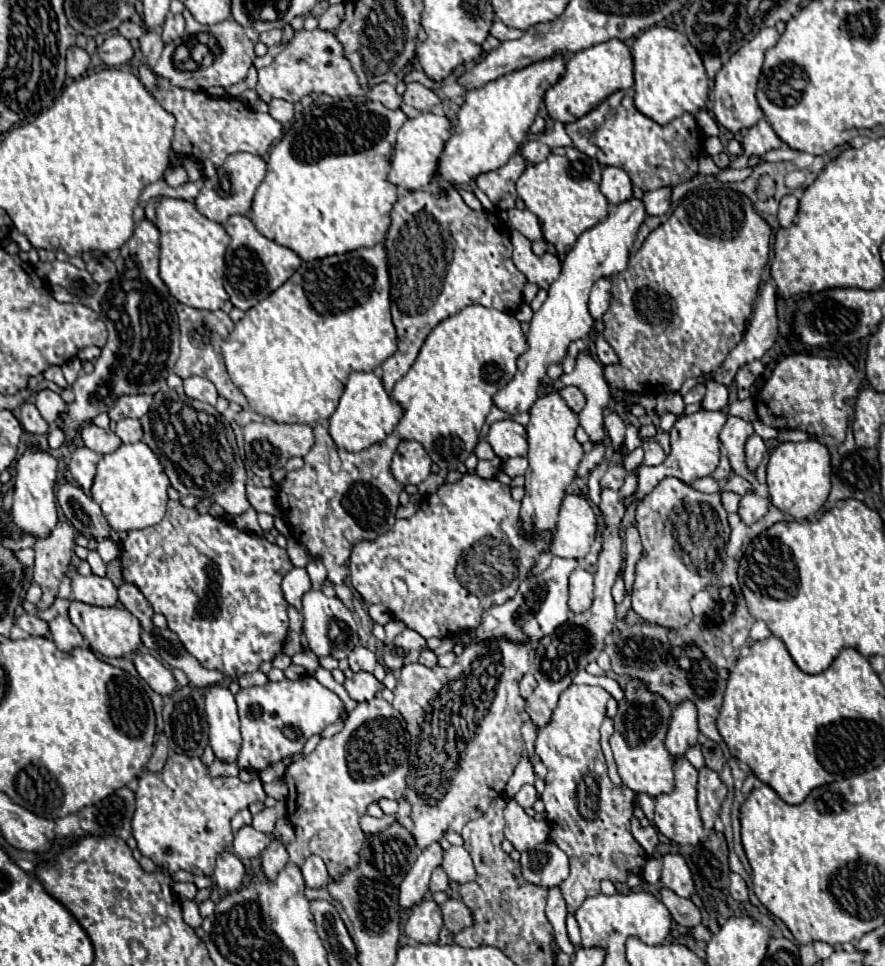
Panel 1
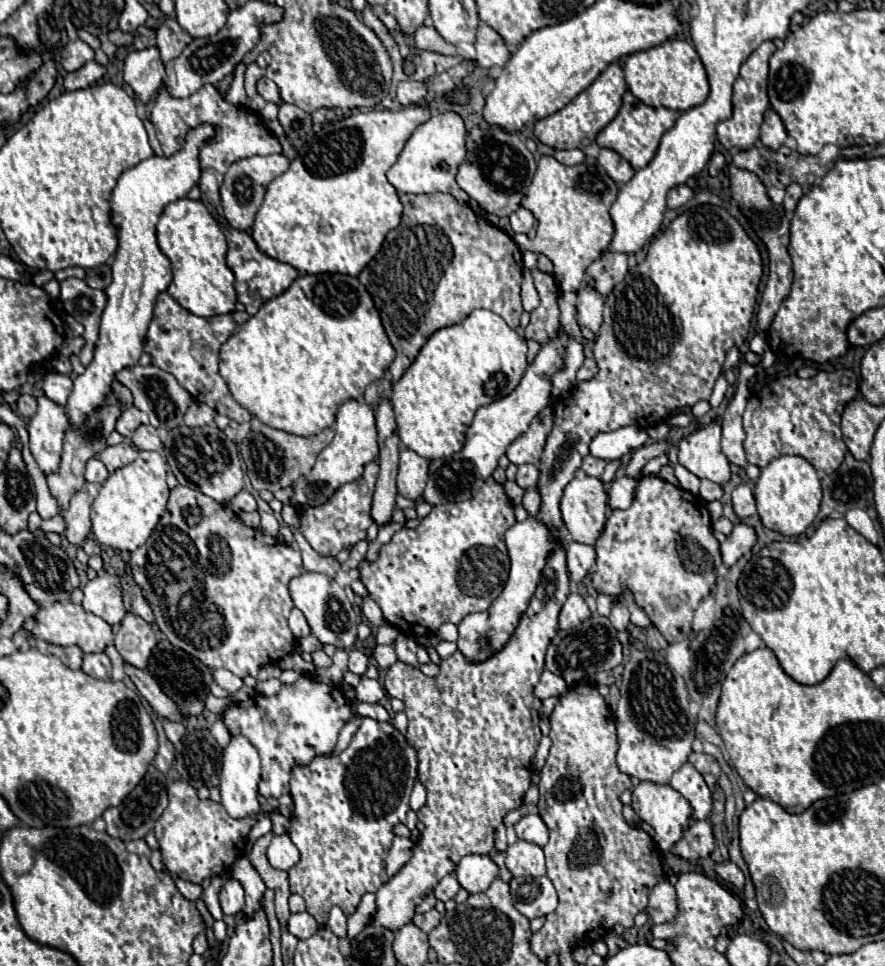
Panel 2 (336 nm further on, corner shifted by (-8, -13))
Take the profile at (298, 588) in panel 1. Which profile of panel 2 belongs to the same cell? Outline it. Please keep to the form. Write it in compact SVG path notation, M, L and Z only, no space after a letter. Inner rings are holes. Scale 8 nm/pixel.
M292 609L288 623L290 623L290 629L292 629L292 633L294 633L296 639L302 639L302 637L308 637L310 635L310 627L308 627L306 617L302 615L302 611Z

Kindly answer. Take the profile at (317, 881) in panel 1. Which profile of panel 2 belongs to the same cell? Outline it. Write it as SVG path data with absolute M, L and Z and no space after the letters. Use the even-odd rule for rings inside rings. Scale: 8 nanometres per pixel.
M332 907L332 909L330 909L328 927L334 931L336 937L340 937L340 939L346 937L346 915L342 913L340 907Z

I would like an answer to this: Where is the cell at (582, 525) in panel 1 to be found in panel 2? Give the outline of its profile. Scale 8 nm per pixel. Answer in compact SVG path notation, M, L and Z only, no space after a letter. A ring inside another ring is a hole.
M578 475L566 487L560 501L562 517L574 541L594 545L606 525L606 491L598 477Z

